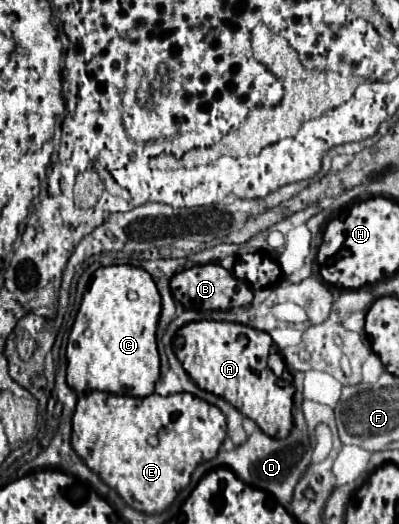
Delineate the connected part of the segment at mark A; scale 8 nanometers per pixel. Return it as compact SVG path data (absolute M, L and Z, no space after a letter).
M190 322L176 332L174 352L180 358L184 370L202 388L224 400L232 402L244 416L252 418L268 436L286 438L294 426L294 384L292 374L284 372L276 376L268 366L268 354L272 350L270 334L236 324L236 322Z

